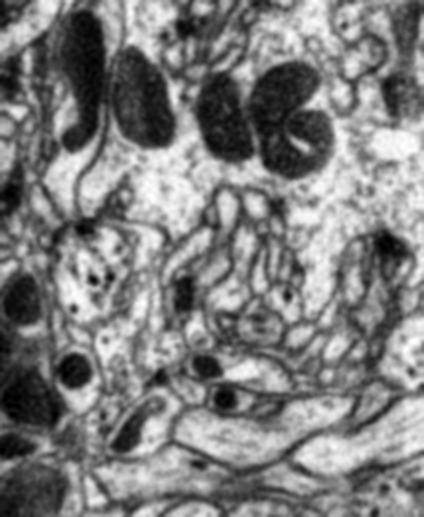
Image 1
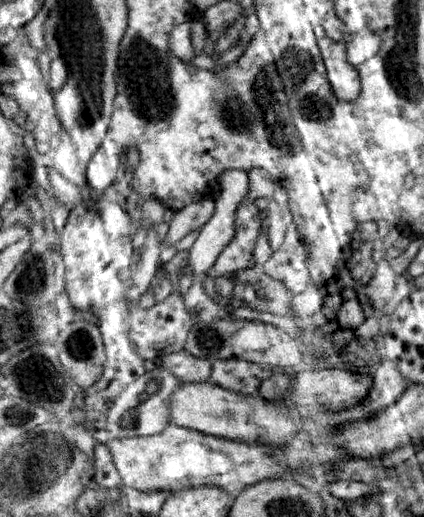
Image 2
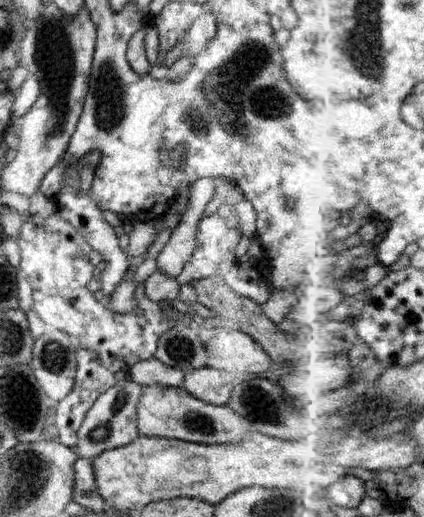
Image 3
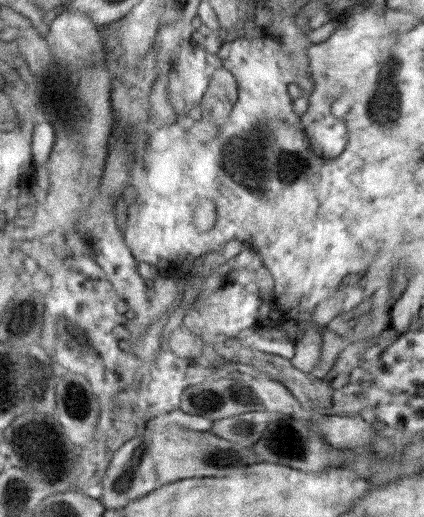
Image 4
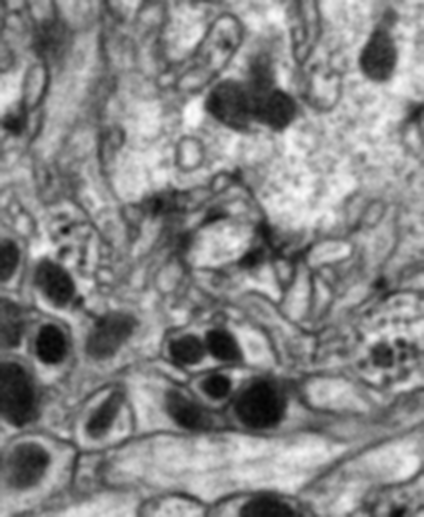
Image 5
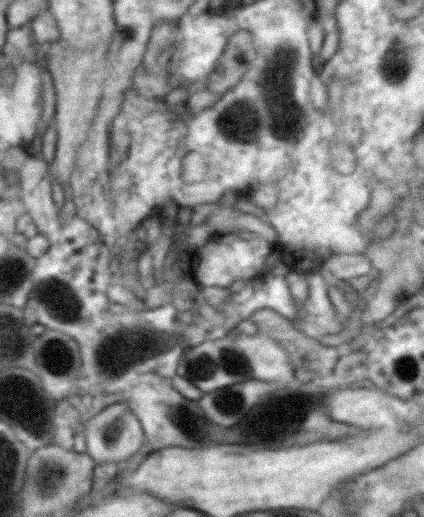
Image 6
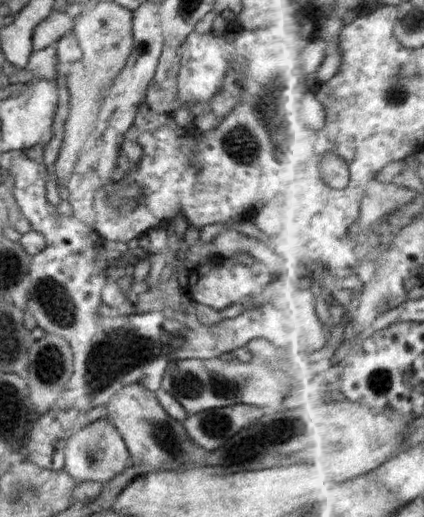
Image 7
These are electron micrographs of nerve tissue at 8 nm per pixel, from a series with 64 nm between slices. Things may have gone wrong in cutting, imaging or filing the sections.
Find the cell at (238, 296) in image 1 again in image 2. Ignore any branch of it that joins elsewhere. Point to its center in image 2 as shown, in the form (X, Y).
(239, 256)

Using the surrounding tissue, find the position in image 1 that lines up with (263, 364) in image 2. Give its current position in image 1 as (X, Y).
(257, 391)

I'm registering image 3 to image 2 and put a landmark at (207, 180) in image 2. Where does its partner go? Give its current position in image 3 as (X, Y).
(169, 192)

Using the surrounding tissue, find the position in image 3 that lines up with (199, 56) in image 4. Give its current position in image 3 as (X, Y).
(175, 6)

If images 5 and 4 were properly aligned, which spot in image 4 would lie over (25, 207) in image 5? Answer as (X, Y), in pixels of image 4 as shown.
(41, 262)

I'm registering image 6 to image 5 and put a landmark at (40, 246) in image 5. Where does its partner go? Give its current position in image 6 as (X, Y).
(50, 267)

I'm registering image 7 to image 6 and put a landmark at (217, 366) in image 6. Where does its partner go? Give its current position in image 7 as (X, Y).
(205, 386)

